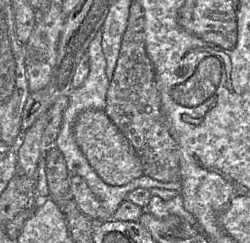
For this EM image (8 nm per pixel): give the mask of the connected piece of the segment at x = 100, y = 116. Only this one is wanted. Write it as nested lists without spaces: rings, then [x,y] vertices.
[[[87,109],[79,113],[73,133],[90,166],[106,184],[123,186],[144,175],[135,149],[104,110]]]

